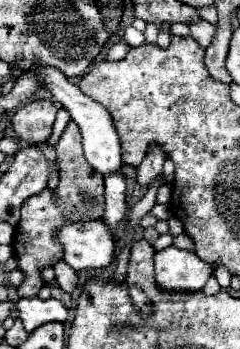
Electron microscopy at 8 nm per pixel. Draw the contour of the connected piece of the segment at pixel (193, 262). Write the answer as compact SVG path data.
M174 245L154 253L154 281L164 291L202 291L202 287L206 285L212 271L214 271L214 267L204 263L198 255L176 249Z

